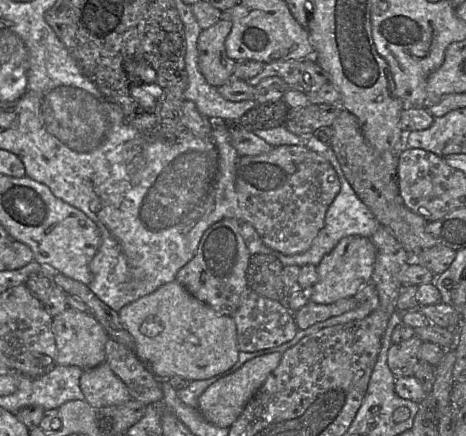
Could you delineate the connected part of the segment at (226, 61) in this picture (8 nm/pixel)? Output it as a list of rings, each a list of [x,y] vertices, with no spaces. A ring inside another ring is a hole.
[[[223,17],[212,26],[202,29],[198,36],[198,66],[205,80],[214,87],[219,87],[227,83],[233,77],[236,61],[229,58],[225,51],[225,40],[232,28],[232,21],[228,17]]]

